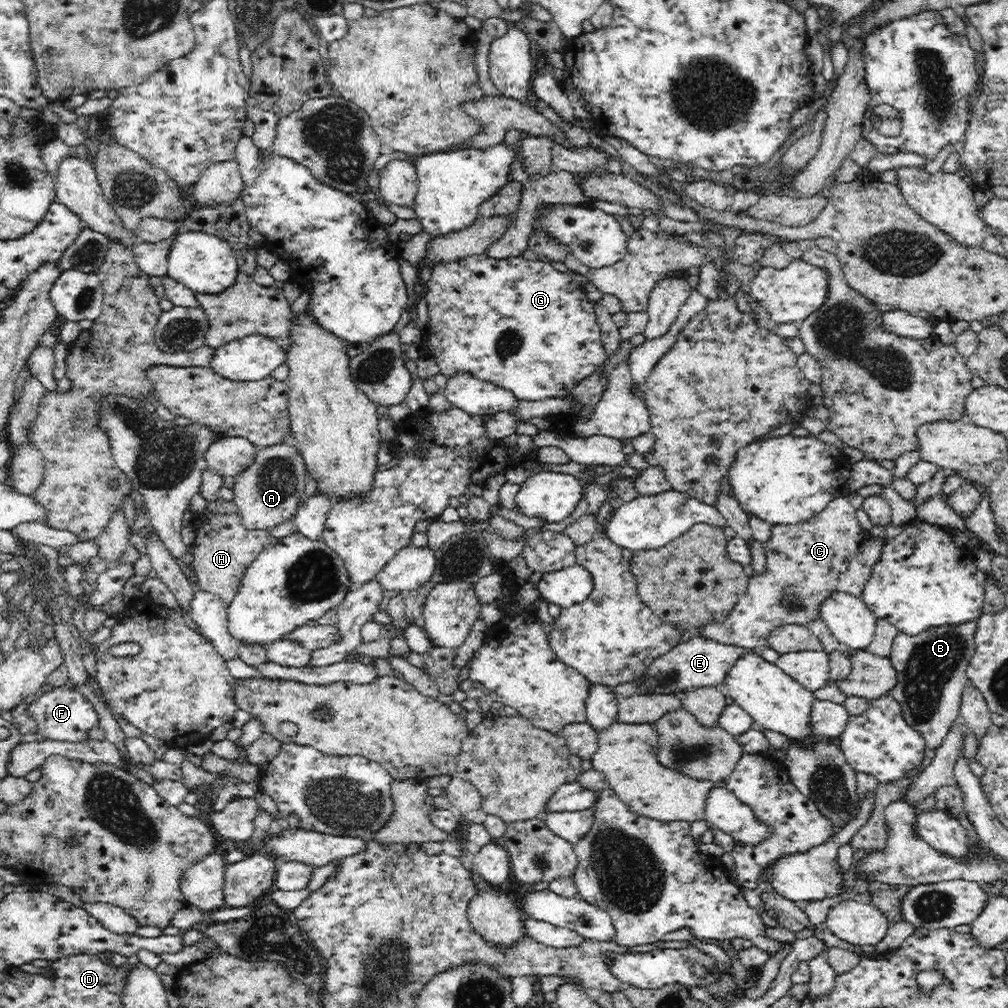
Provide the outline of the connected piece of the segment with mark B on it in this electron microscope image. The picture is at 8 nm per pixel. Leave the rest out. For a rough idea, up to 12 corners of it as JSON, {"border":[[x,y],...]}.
{"border":[[979,617],[897,630],[892,695],[929,748],[959,716]]}

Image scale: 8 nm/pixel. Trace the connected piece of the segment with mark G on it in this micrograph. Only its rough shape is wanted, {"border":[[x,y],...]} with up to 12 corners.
{"border":[[440,260],[417,344],[448,379],[564,398],[604,360],[566,268]]}

